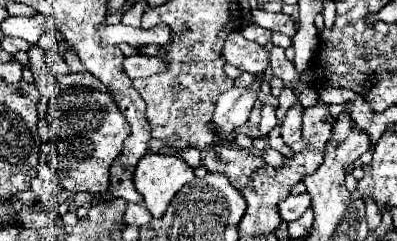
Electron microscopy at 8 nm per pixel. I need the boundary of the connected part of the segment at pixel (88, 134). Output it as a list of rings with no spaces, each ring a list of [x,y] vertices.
[[[36,45],[28,51],[28,69],[32,71],[36,79],[34,85],[40,91],[38,135],[42,145],[38,177],[58,183],[72,193],[104,193],[110,183],[110,165],[120,155],[124,139],[130,135],[128,121],[110,93],[60,83],[46,67],[42,55],[42,49]]]

